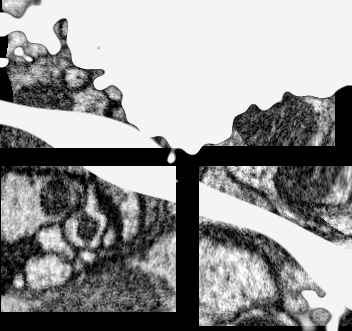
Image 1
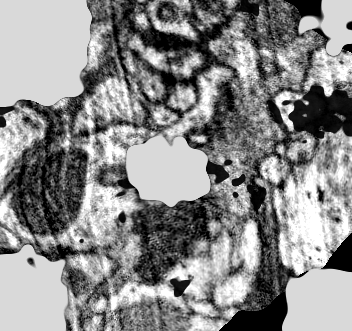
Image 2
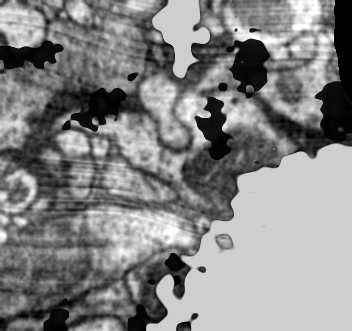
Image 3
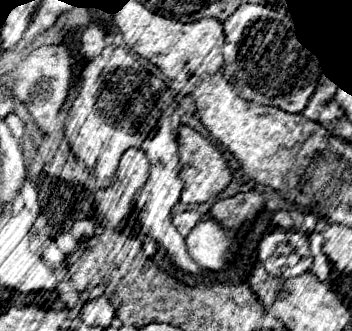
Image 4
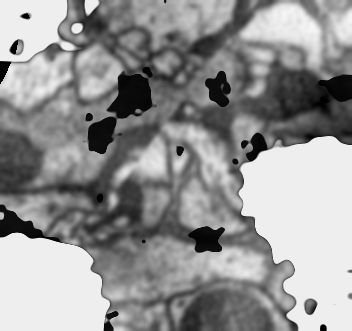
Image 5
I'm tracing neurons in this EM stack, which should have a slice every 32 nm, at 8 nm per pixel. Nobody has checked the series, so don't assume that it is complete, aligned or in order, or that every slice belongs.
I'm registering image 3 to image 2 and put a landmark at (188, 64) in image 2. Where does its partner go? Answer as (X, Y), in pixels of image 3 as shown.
(46, 153)

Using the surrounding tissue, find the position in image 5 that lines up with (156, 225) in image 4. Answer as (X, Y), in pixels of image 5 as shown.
(197, 134)

